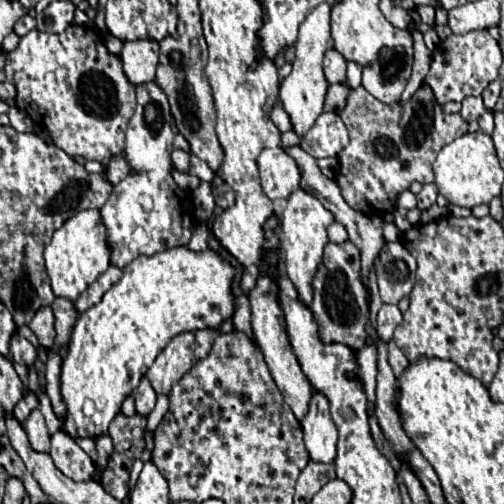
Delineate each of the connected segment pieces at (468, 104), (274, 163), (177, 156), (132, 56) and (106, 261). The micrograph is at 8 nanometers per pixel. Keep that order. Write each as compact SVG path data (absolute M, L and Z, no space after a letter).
M466 97L464 101L462 101L462 117L466 119L466 121L476 121L482 113L486 111L486 107L484 107L484 103L482 103L482 99L476 99L476 97Z
M264 149L258 157L262 189L270 199L286 199L300 187L302 171L296 161L282 149Z
M182 149L172 151L172 163L178 171L188 171L188 161L190 161L190 153L186 153Z
M150 39L126 41L120 59L126 77L134 87L154 81L154 73L158 65L158 43Z
M86 209L76 213L58 231L54 231L52 241L46 245L44 259L46 259L46 271L52 283L52 291L56 297L76 301L76 297L80 297L84 289L110 267L110 249L106 245L104 231L106 227L96 209Z

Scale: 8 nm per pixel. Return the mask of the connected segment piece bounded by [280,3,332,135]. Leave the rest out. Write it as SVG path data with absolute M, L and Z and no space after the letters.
M322 3L304 19L304 23L300 25L298 41L296 41L296 59L292 63L292 73L280 83L282 107L290 115L294 131L298 135L304 135L322 113L324 95L328 89L328 81L322 71L322 59L330 45L330 9L332 7L328 3Z

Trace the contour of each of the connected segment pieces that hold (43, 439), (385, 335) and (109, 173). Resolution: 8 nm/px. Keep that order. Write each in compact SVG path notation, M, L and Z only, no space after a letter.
M34 409L28 419L24 421L24 431L30 439L30 445L32 449L36 451L42 451L42 453L48 453L48 441L50 441L50 435L48 435L48 429L46 429L46 423L44 423L44 415L40 409Z
M382 305L380 313L378 313L378 337L388 343L392 339L394 329L400 325L402 321L402 313L396 305Z
M112 155L112 159L106 165L106 177L112 185L116 185L118 181L122 181L128 175L128 169L130 167L122 155Z

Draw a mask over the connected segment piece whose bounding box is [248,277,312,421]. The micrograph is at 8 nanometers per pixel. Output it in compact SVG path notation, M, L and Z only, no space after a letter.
M260 277L256 287L250 291L248 295L250 299L250 307L252 307L252 329L254 329L254 339L258 341L264 359L270 367L270 373L276 381L276 387L282 391L282 397L286 401L286 405L292 409L292 413L296 415L298 421L304 419L304 413L308 413L308 401L312 399L312 385L306 379L306 375L302 373L296 355L292 353L288 335L286 335L286 325L284 325L284 315L282 309L278 305L278 293L276 293L276 285L272 277Z

